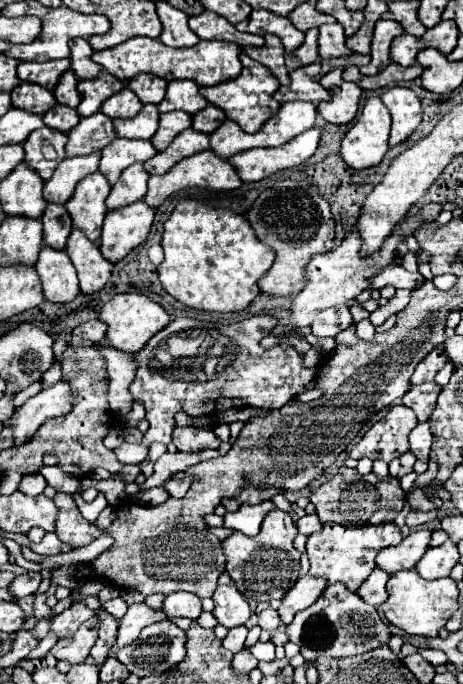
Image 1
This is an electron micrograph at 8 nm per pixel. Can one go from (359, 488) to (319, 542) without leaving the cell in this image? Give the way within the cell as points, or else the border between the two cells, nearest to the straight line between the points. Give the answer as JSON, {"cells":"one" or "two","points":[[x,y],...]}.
{"cells":"two","points":[[323,524],[332,522],[337,523],[338,525],[343,525],[344,527],[359,527],[384,524],[388,521],[394,522]]}

